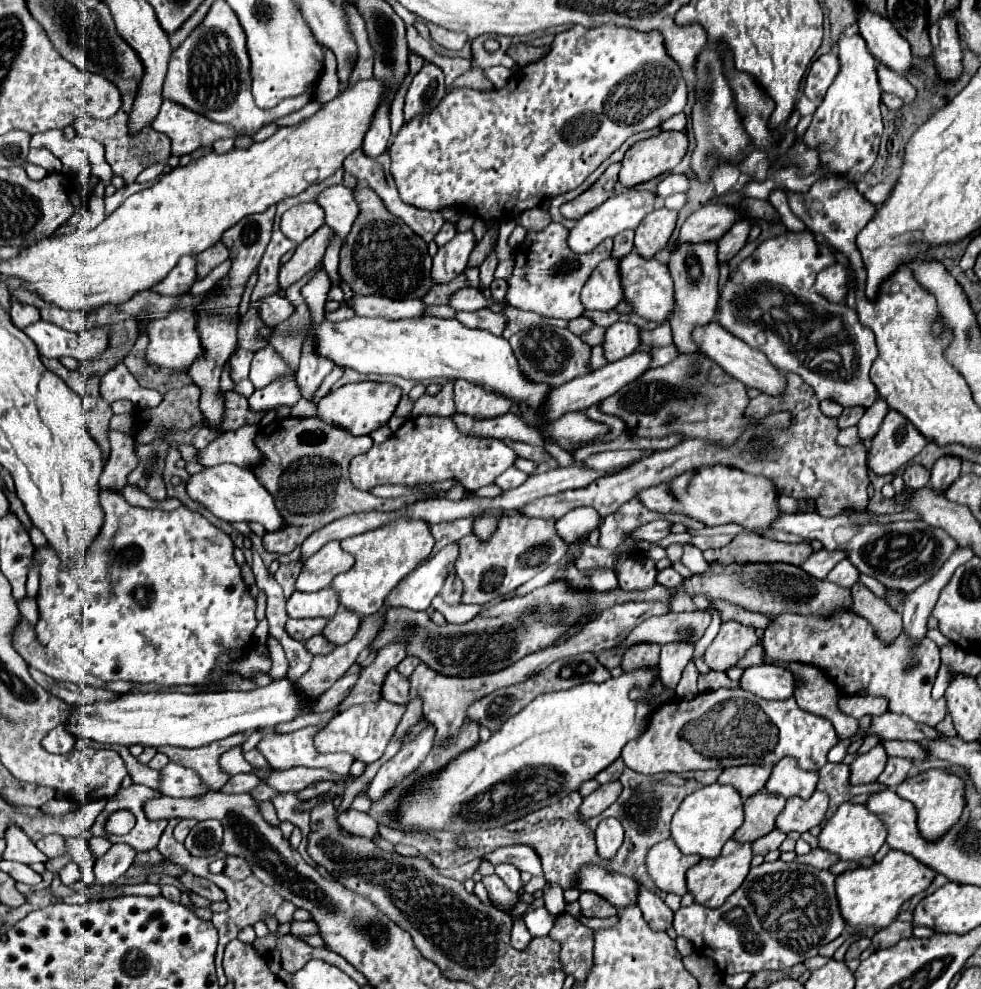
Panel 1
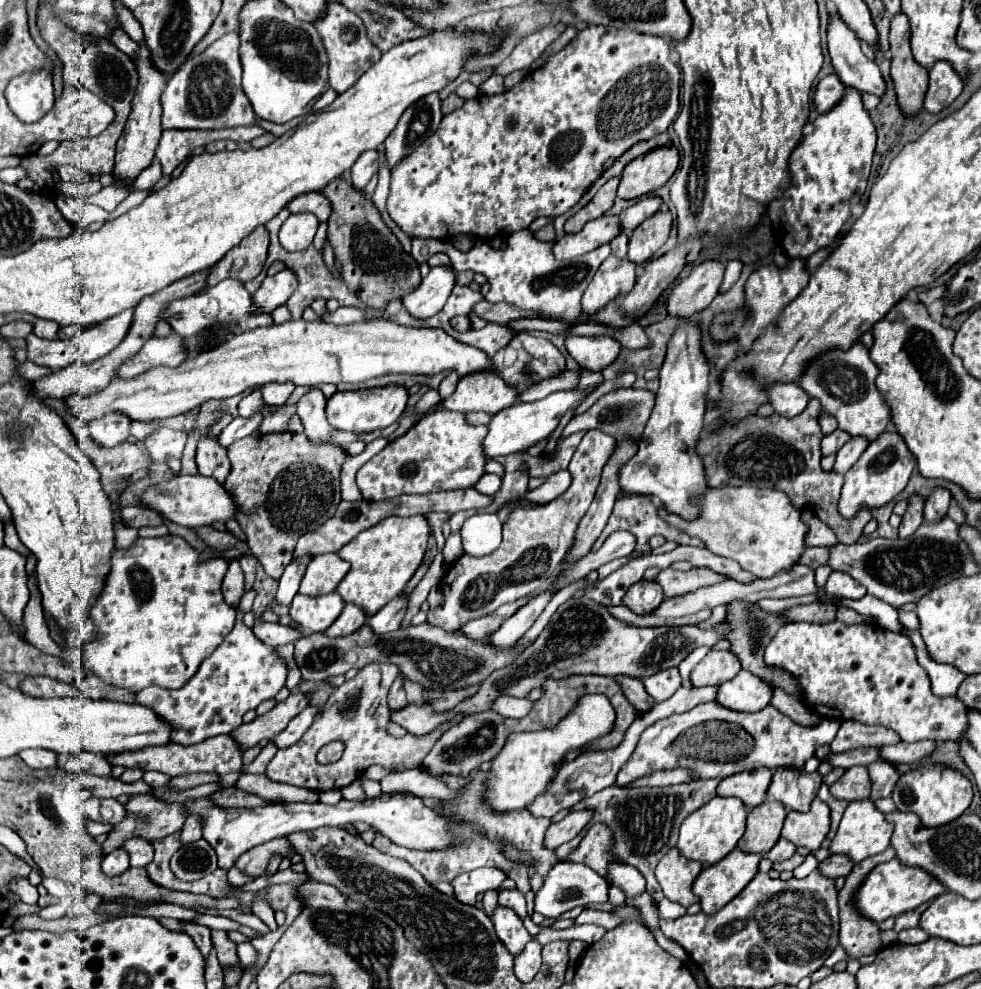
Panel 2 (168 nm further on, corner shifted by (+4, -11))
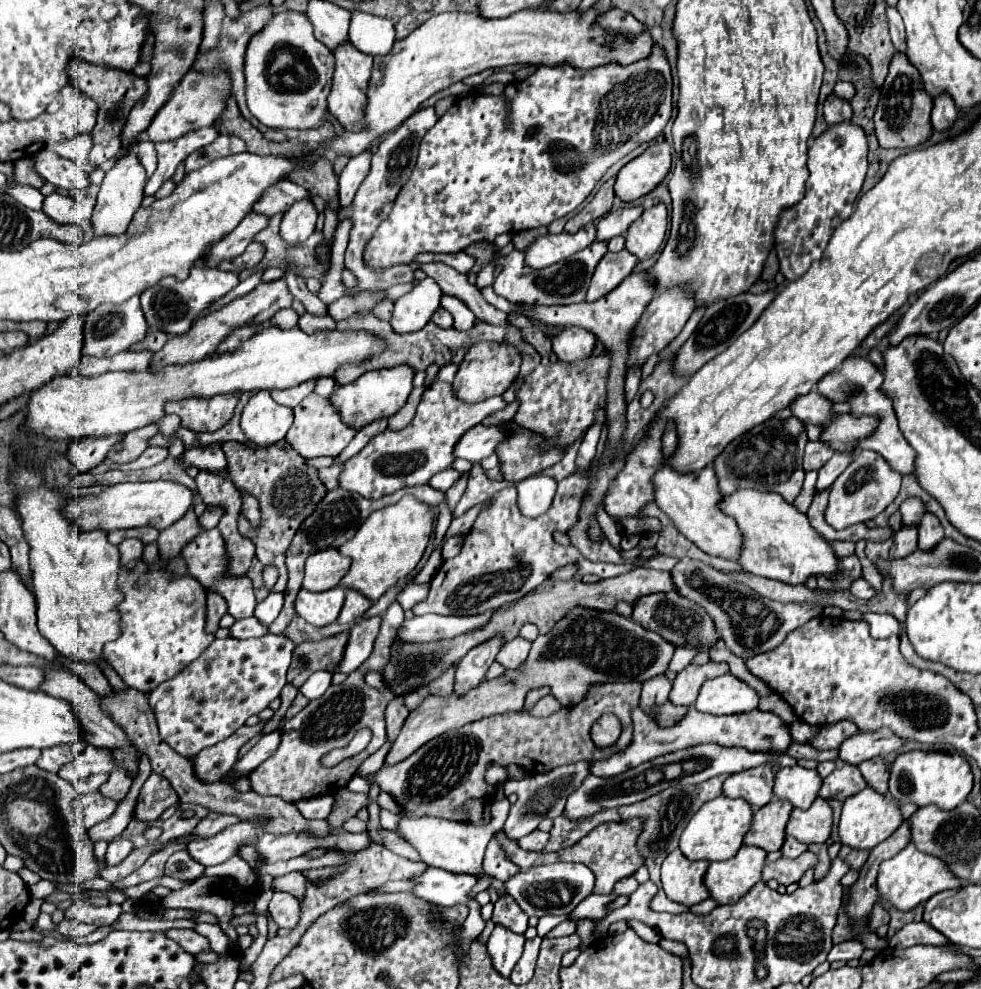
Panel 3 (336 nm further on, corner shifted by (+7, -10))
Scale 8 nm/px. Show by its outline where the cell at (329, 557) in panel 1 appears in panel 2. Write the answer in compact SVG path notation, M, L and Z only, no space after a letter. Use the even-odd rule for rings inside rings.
M336 553L316 555L310 561L306 575L300 583L300 593L308 597L320 597L332 593L338 587L338 583L344 579L348 569L350 563L340 559Z

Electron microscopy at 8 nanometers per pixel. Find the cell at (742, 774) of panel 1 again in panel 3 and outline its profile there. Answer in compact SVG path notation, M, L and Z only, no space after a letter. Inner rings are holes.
M755 766L729 776L723 784L723 794L729 798L743 798L753 808L761 808L773 796L773 780L775 774L771 766Z

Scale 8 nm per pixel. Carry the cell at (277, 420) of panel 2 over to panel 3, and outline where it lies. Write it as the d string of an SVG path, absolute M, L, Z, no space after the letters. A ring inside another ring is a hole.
M269 390L257 392L243 410L241 428L255 444L281 442L293 422L293 410L273 402Z

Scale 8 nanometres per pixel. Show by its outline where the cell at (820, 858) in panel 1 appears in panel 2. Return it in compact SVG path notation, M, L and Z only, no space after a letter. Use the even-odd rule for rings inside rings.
M830 855L828 859L824 859L822 863L818 863L818 873L822 873L824 877L836 879L836 877L846 877L850 873L854 863L850 863L850 859L846 859L846 855Z

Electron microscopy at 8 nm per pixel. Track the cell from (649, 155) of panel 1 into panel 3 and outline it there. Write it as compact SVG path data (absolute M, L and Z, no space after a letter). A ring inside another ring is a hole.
M657 142L641 152L637 158L627 162L615 182L615 196L623 202L635 202L649 194L671 168L671 146Z

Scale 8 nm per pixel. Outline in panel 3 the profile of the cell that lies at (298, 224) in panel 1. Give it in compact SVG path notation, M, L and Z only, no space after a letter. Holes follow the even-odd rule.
M311 198L297 200L291 206L291 210L283 214L281 234L287 242L305 242L313 234L315 222L317 222L317 210Z

